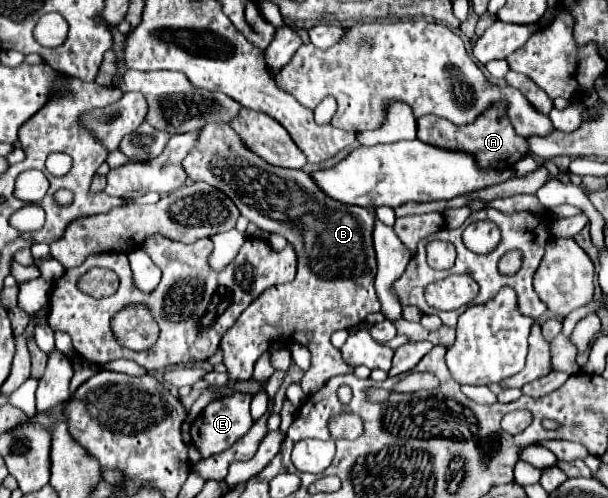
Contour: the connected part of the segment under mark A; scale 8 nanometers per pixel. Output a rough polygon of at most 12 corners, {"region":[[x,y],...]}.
{"region":[[502,111],[454,125],[416,119],[418,139],[466,151],[480,169],[512,167],[528,153]]}

